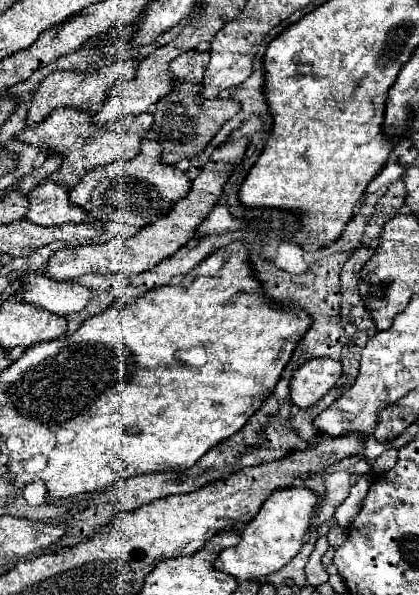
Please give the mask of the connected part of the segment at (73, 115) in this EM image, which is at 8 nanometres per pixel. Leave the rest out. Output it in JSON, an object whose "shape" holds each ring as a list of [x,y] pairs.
{"shape":[[[59,107],[39,125],[27,127],[21,133],[17,133],[17,141],[29,143],[29,145],[41,145],[41,149],[49,149],[49,153],[59,155],[61,167],[55,173],[51,173],[49,179],[55,181],[57,185],[71,189],[73,185],[77,185],[77,181],[85,173],[93,171],[95,167],[107,165],[113,159],[135,157],[139,153],[139,143],[149,133],[151,125],[153,125],[153,117],[149,113],[137,115],[137,117],[125,117],[123,121],[117,121],[115,125],[93,125],[91,113]]]}

